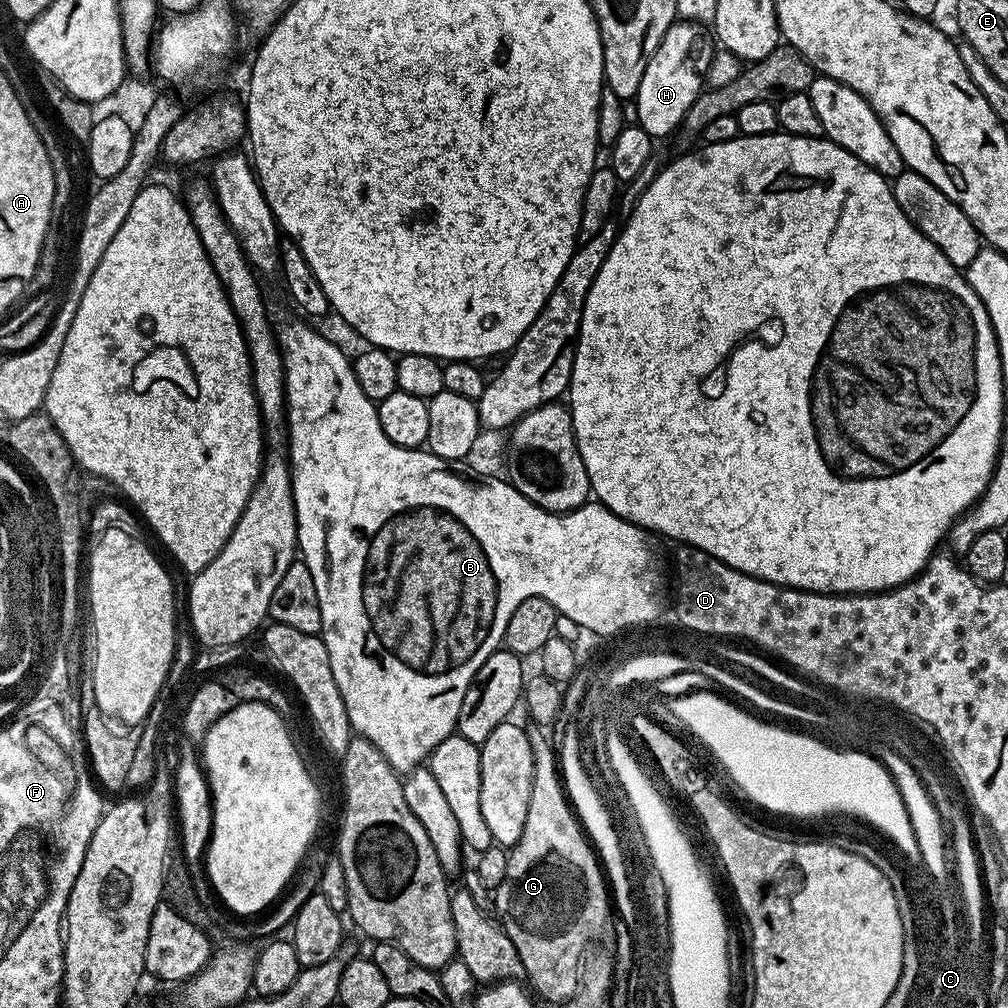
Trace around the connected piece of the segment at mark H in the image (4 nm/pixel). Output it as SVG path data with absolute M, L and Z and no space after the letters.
M677 22L666 30L658 50L650 58L646 66L646 74L642 74L642 86L638 86L638 94L634 98L636 116L639 127L645 128L653 138L668 136L677 127L683 125L684 115L690 110L702 91L702 68L696 65L696 43L700 36L697 29L688 22Z

